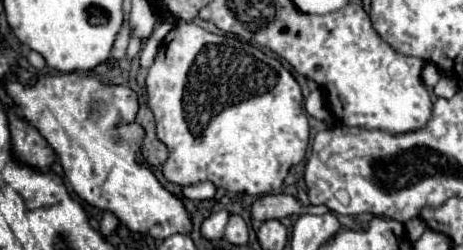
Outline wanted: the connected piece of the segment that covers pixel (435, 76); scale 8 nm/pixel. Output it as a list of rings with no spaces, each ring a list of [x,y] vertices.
[[[427,62],[423,66],[423,82],[425,82],[425,86],[435,86],[441,80],[441,76],[443,74],[439,72],[439,68],[433,62]]]

